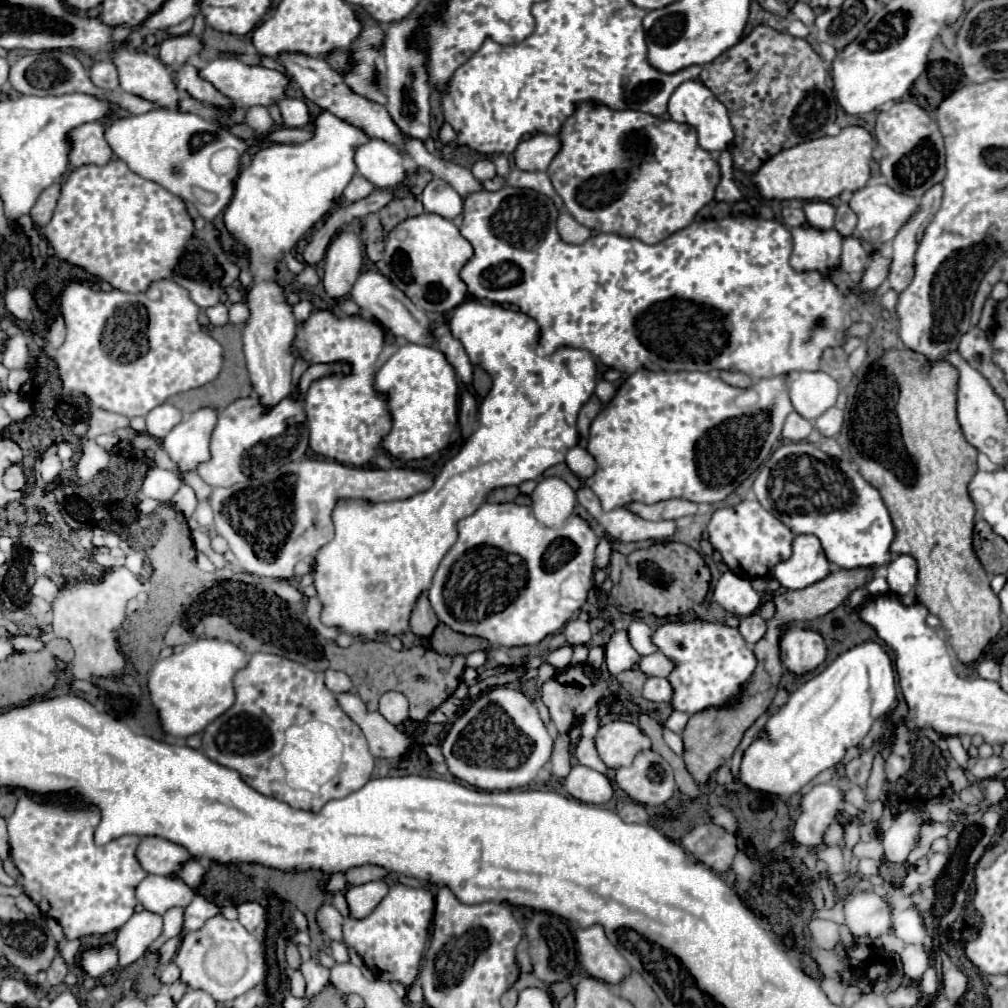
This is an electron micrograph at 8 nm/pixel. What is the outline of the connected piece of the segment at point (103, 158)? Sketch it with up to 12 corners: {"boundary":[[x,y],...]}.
{"boundary":[[91,121],[73,129],[69,163],[105,165],[113,153],[103,125]]}

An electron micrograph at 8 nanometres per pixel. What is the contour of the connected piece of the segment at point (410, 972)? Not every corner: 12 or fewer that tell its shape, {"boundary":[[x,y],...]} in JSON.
{"boundary":[[393,885],[365,919],[347,917],[351,947],[377,979],[419,975],[435,899]]}

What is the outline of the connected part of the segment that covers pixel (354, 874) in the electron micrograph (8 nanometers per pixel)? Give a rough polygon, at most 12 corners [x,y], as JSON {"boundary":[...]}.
{"boundary":[[377,865],[353,867],[345,873],[349,885],[385,879]]}

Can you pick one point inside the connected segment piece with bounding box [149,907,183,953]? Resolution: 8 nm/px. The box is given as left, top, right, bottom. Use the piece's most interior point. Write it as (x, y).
(173, 918)

